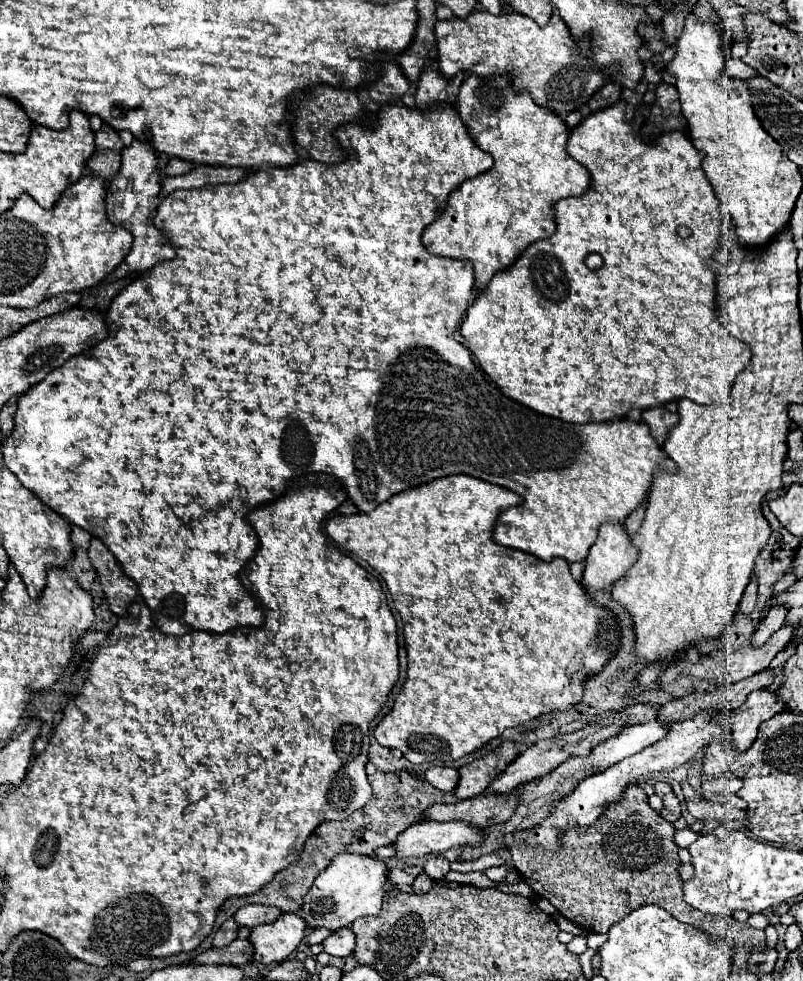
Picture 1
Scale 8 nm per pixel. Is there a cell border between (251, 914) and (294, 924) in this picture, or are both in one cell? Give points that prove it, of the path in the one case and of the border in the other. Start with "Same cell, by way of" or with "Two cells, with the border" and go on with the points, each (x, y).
Two cells, with the border (252, 929), (254, 927), (257, 927), (258, 925), (274, 923), (274, 921), (277, 921), (281, 916), (283, 916), (285, 912)

